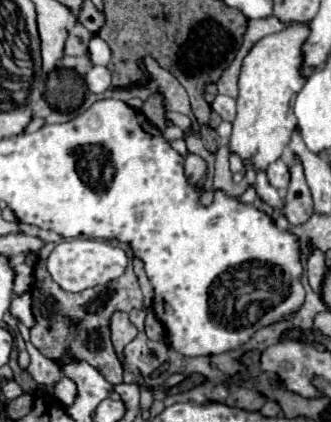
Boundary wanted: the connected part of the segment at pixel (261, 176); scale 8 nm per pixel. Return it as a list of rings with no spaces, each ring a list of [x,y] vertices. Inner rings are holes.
[[[257,172],[257,182],[255,182],[255,190],[257,190],[257,196],[265,202],[265,204],[269,204],[273,210],[279,210],[279,208],[283,208],[283,200],[281,200],[281,196],[279,196],[279,192],[269,184],[269,180],[267,180],[267,176],[265,176],[265,172]]]

